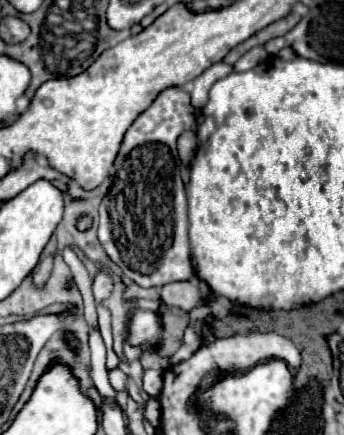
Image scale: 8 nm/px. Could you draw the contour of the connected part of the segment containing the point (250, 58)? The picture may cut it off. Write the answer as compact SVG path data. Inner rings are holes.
M255 46L255 50L249 50L243 58L239 58L239 62L235 64L235 72L243 72L243 70L251 70L257 64L265 62L269 58L269 54L265 52L263 46Z

